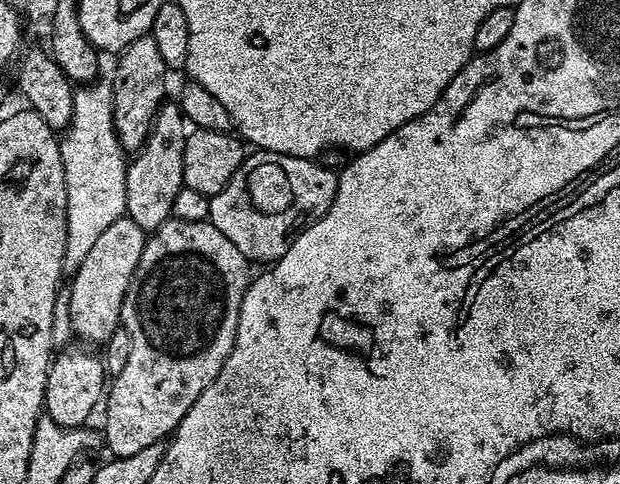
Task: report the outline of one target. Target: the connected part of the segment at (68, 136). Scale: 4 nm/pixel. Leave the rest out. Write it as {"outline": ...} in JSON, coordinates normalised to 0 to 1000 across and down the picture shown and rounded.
{"outline":[[[168,167],[144,169],[129,176],[119,188],[119,233],[113,258],[97,287],[100,341],[110,393],[110,455],[106,457],[106,523],[103,525],[103,564],[115,572],[139,539],[145,512],[158,498],[158,490],[184,457],[202,450],[203,444],[203,314],[194,304],[194,293],[184,267],[184,225],[181,223],[181,174]]]}

